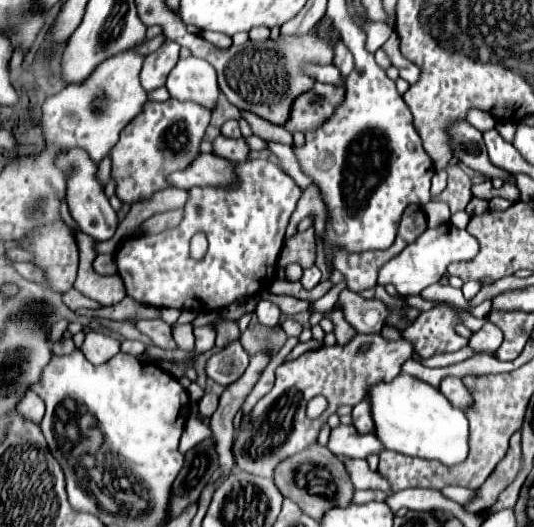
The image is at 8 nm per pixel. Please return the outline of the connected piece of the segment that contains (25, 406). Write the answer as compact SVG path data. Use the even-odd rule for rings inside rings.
M27 392L27 394L23 396L23 400L19 402L17 410L19 410L19 414L21 414L23 418L27 418L29 422L41 424L43 414L45 414L45 404L43 404L43 400L41 400L35 392Z

